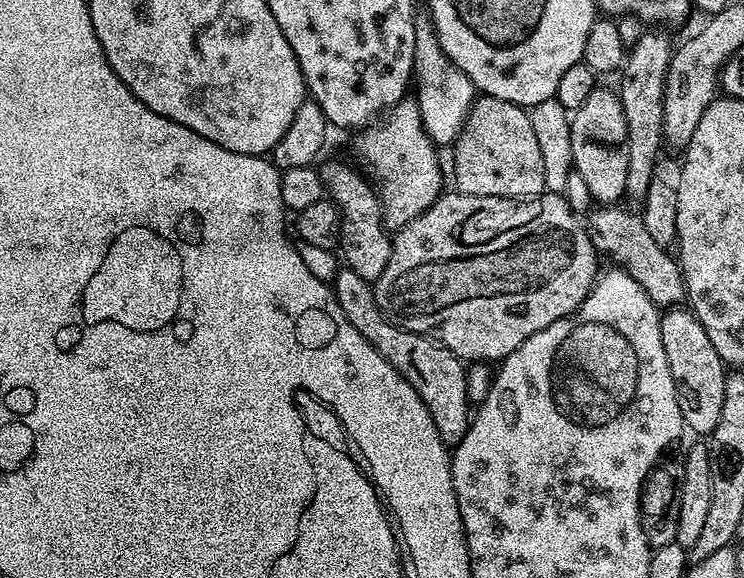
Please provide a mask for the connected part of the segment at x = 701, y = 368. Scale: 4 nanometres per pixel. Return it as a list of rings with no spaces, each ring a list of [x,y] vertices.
[[[672,306],[661,315],[662,350],[666,350],[666,362],[670,362],[670,374],[674,378],[674,386],[678,394],[678,410],[682,410],[682,418],[689,429],[703,434],[711,434],[714,426],[718,426],[718,418],[722,418],[722,398],[724,397],[724,378],[726,365],[718,358],[718,350],[710,343],[710,334],[698,322],[691,310],[684,306]]]

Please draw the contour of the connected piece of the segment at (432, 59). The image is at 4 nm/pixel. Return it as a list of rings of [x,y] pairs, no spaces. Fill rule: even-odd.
[[[427,14],[417,15],[416,37],[414,38],[414,99],[420,108],[422,122],[426,134],[437,146],[451,145],[460,135],[462,126],[470,114],[472,104],[478,99],[476,87],[450,62],[450,58],[442,50],[436,37],[436,27],[432,25],[432,17]]]

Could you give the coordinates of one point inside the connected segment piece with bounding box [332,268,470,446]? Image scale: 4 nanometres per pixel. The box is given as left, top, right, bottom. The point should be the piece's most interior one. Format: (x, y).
(439, 376)

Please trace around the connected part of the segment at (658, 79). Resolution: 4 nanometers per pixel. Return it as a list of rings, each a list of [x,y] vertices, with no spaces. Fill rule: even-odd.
[[[648,30],[645,36],[637,38],[633,48],[631,45],[622,69],[624,77],[618,87],[628,135],[628,169],[623,199],[632,206],[643,205],[646,190],[650,190],[650,182],[657,175],[656,158],[664,144],[664,87],[674,51],[674,44],[668,41],[664,32],[667,31]]]

